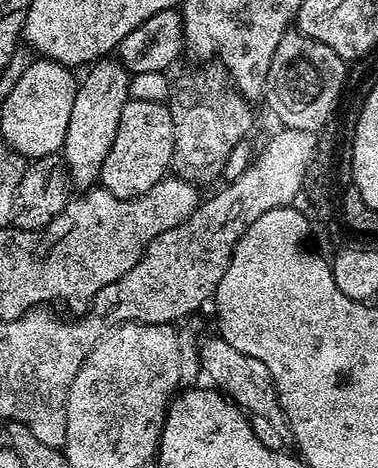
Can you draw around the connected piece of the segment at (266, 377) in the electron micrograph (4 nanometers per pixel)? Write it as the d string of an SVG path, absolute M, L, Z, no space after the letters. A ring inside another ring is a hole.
M219 335L208 337L200 345L200 369L209 377L211 384L229 397L244 412L254 435L266 447L288 451L296 444L292 428L288 422L286 411L278 399L278 391L274 387L274 379L270 371L266 371L266 363L258 363L250 355L242 355L226 339Z

